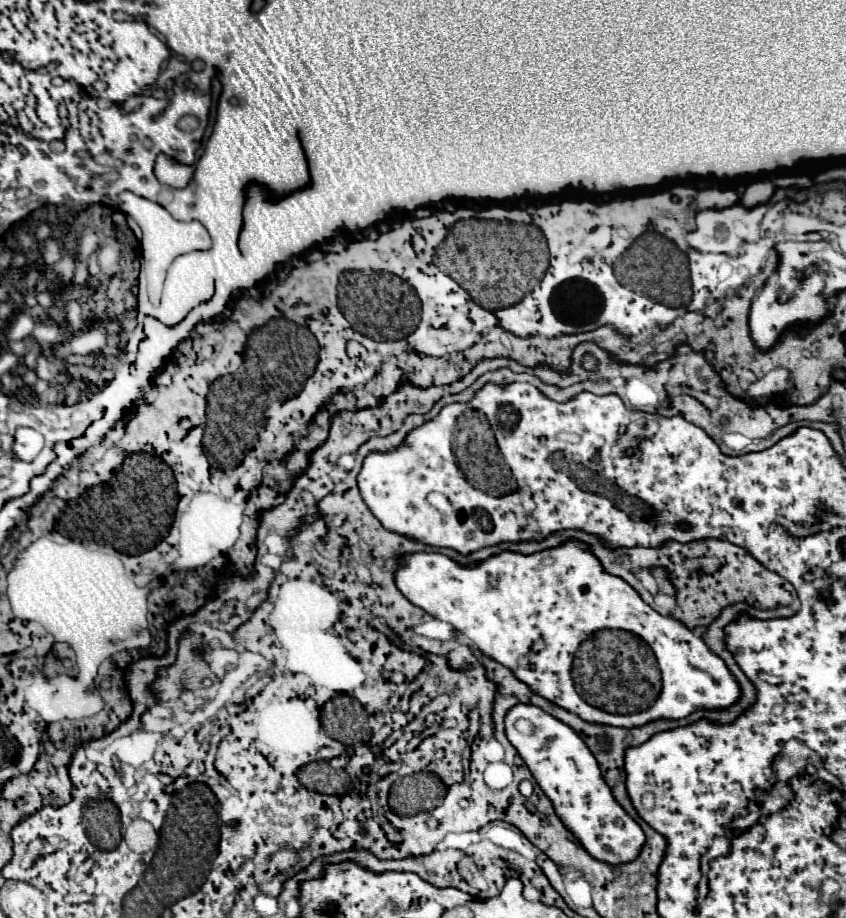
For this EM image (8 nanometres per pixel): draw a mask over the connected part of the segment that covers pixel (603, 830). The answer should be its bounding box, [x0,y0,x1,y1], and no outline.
[505,705,645,865]

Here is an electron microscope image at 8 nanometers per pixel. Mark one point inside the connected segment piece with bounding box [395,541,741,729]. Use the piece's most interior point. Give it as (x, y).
(506, 604)

